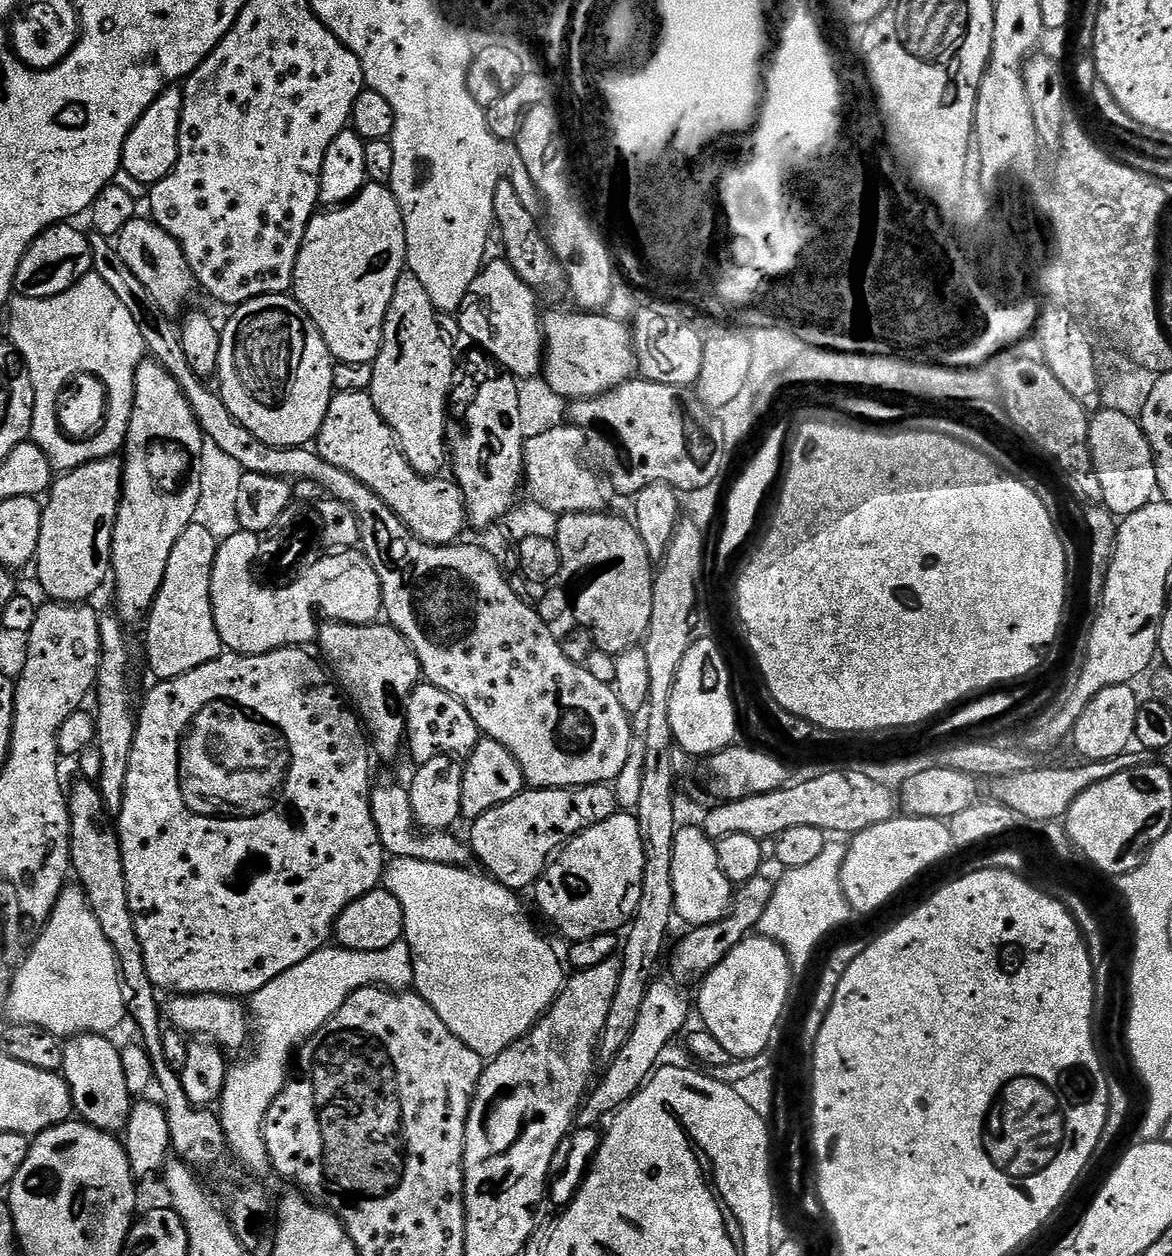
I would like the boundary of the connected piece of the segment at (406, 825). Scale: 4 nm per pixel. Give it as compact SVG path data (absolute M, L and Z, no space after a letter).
M377 783L372 790L372 821L378 830L378 838L382 842L385 853L389 857L405 856L422 862L438 862L442 866L464 866L470 860L470 848L467 843L459 844L454 837L448 836L447 831L428 832L425 834L418 827L410 798L408 788L400 784Z

